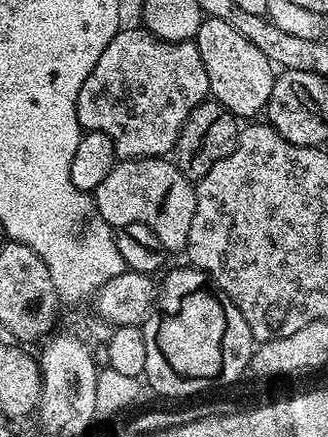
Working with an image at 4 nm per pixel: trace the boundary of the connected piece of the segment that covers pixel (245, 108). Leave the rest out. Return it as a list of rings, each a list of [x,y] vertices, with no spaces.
[[[209,16],[201,19],[200,28],[196,32],[194,42],[198,46],[198,54],[202,54],[202,66],[206,66],[206,78],[211,99],[217,100],[226,110],[230,110],[238,118],[256,118],[268,107],[270,90],[274,90],[274,82],[278,75],[272,60],[254,46],[244,35],[238,34],[228,23]]]

